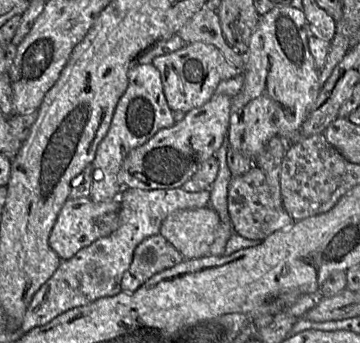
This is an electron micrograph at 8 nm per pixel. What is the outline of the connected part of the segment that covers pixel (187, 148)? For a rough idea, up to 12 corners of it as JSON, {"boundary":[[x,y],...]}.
{"boundary":[[214,94],[133,149],[123,188],[182,188],[221,147],[232,98]]}

